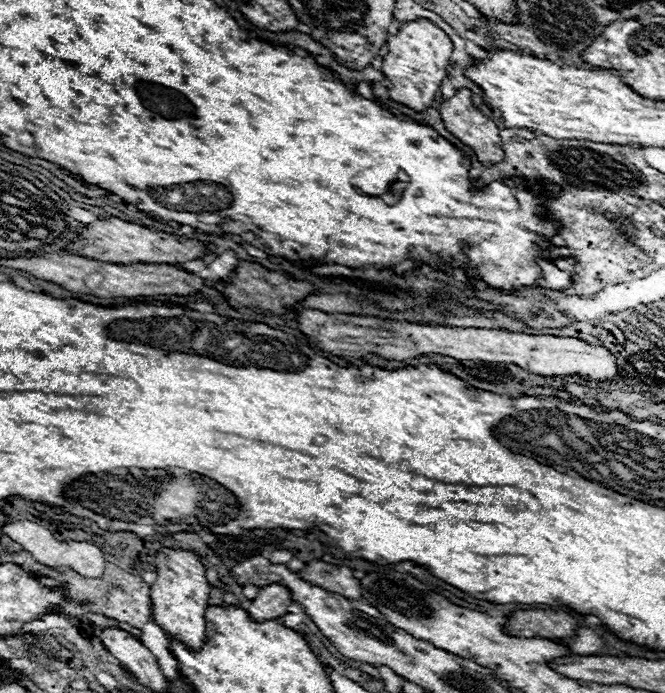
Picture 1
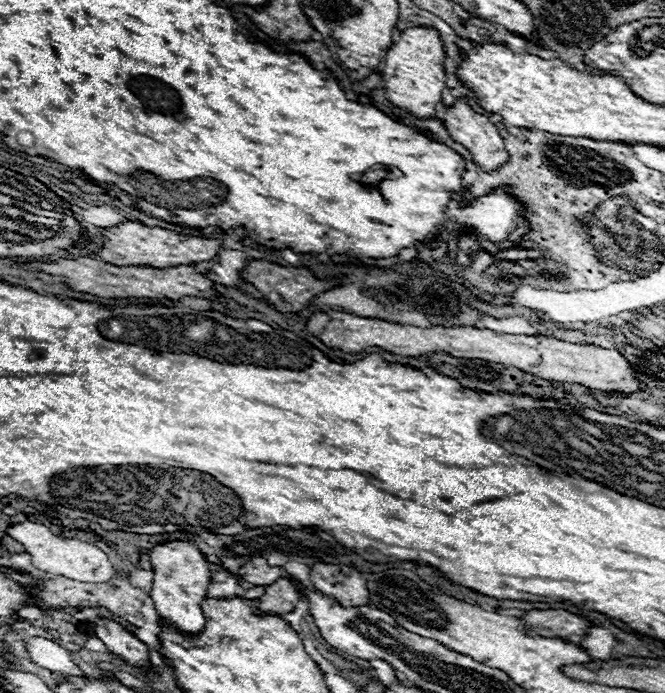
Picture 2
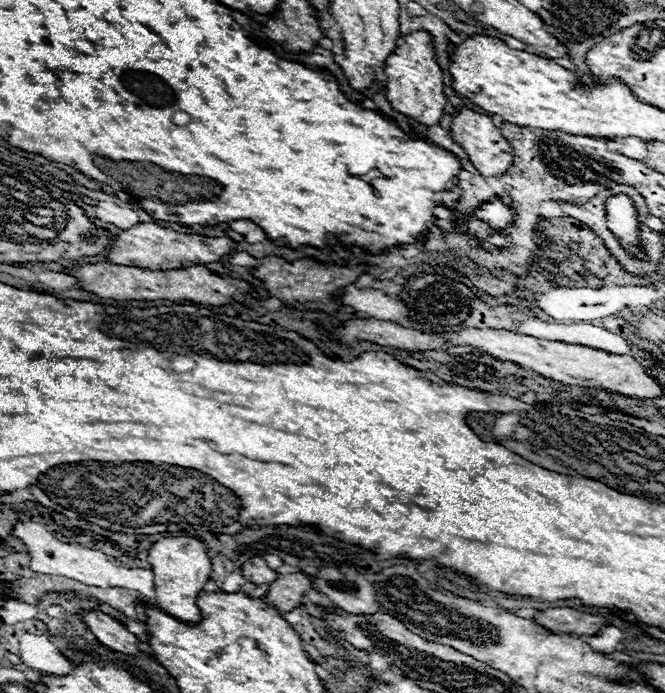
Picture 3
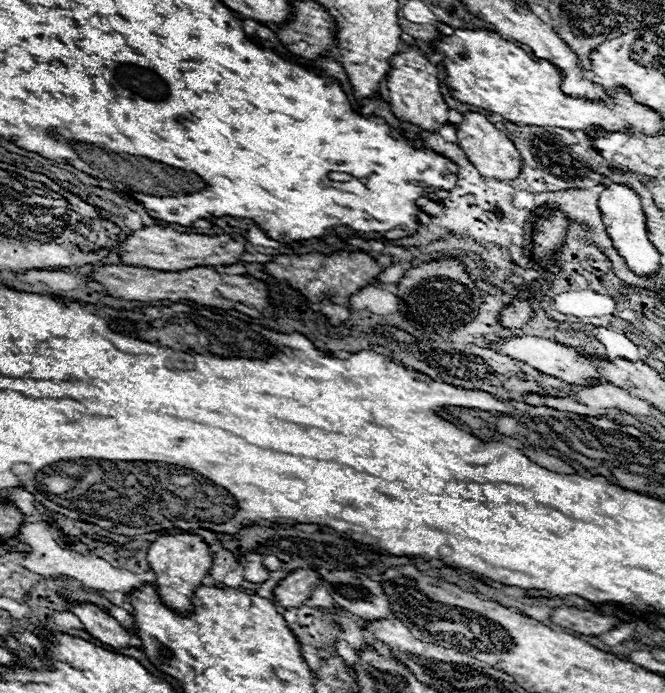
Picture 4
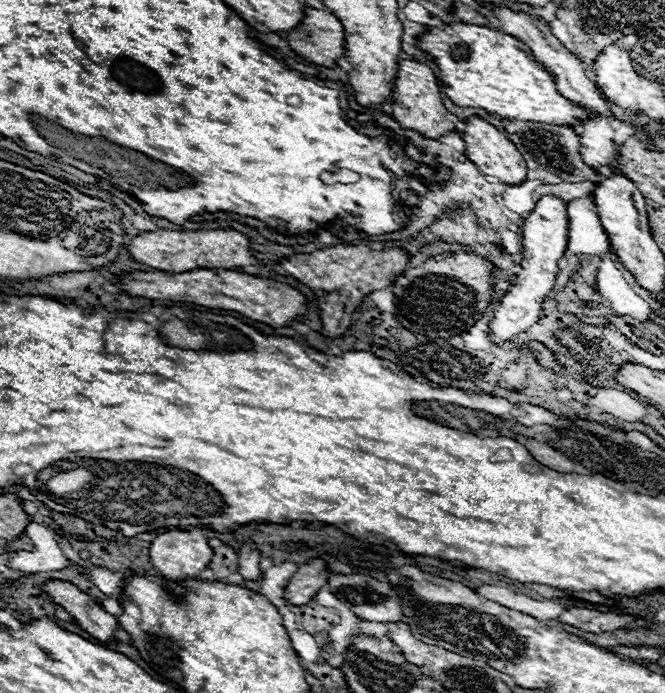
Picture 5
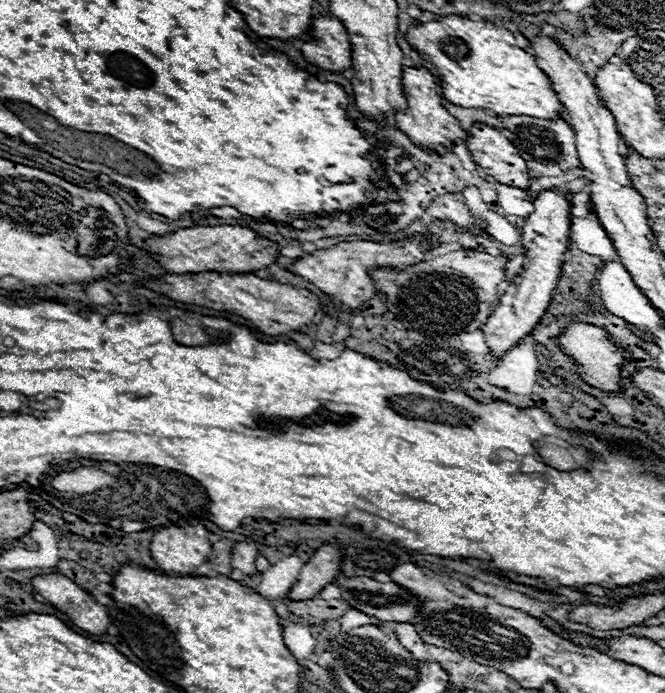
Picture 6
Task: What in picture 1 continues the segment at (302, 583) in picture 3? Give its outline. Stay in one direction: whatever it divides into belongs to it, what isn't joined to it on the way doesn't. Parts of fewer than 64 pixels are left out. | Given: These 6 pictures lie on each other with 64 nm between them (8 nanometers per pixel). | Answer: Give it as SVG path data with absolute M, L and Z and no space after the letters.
M274 584L274 586L264 586L258 596L250 602L248 606L248 614L252 620L256 622L264 622L264 620L274 620L280 618L288 612L288 606L292 604L290 592L282 586L282 584Z

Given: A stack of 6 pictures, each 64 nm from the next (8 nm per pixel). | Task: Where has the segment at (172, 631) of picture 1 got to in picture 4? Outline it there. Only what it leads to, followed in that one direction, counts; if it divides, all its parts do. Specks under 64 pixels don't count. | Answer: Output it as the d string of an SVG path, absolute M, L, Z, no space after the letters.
M196 534L160 536L148 548L148 562L150 568L156 572L156 592L162 602L180 614L190 614L194 610L190 598L194 596L194 590L202 584L206 572L210 572L212 568L212 554L208 544Z

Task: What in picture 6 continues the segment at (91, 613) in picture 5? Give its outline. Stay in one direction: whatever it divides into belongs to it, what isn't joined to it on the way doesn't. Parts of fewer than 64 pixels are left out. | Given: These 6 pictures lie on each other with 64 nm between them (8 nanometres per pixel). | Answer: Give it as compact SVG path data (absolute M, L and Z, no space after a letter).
M42 574L32 578L32 586L60 612L64 612L78 628L102 636L112 624L108 608L98 604L94 596L74 584L70 578L60 574Z

